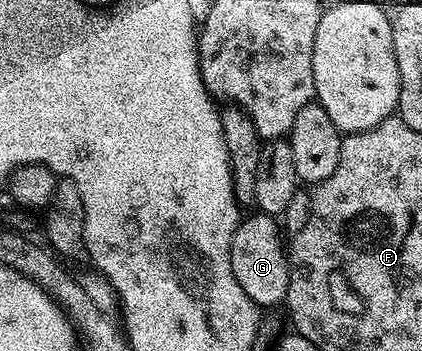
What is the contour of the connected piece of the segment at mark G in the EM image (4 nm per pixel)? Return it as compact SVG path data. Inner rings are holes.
M251 212L240 221L231 241L231 267L237 284L245 288L245 296L260 308L275 306L284 301L291 283L289 250L285 245L285 234L280 223L270 214ZM284 238L284 242L283 242Z

